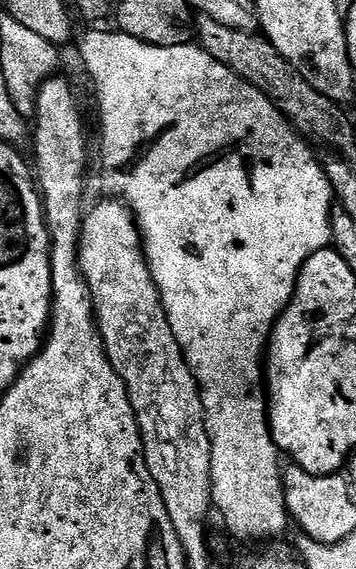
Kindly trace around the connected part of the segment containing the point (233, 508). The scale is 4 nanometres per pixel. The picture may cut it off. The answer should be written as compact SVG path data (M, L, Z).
M96 30L84 42L84 66L93 84L104 86L104 174L112 185L111 193L123 200L136 216L144 255L166 308L166 320L170 320L170 328L182 348L186 364L200 385L204 423L210 436L213 507L217 511L220 509L229 532L236 538L254 538L262 529L284 530L288 524L290 526L290 517L284 505L280 466L282 455L272 439L272 429L268 427L268 404L262 389L262 363L266 358L272 328L292 300L292 293L296 291L296 278L300 275L304 261L314 256L314 252L329 249L332 240L334 195L325 167L322 164L320 166L308 148L309 143L293 129L292 123L262 91L240 78L226 65L218 63L199 44L151 46L129 34L107 34L104 30Z

